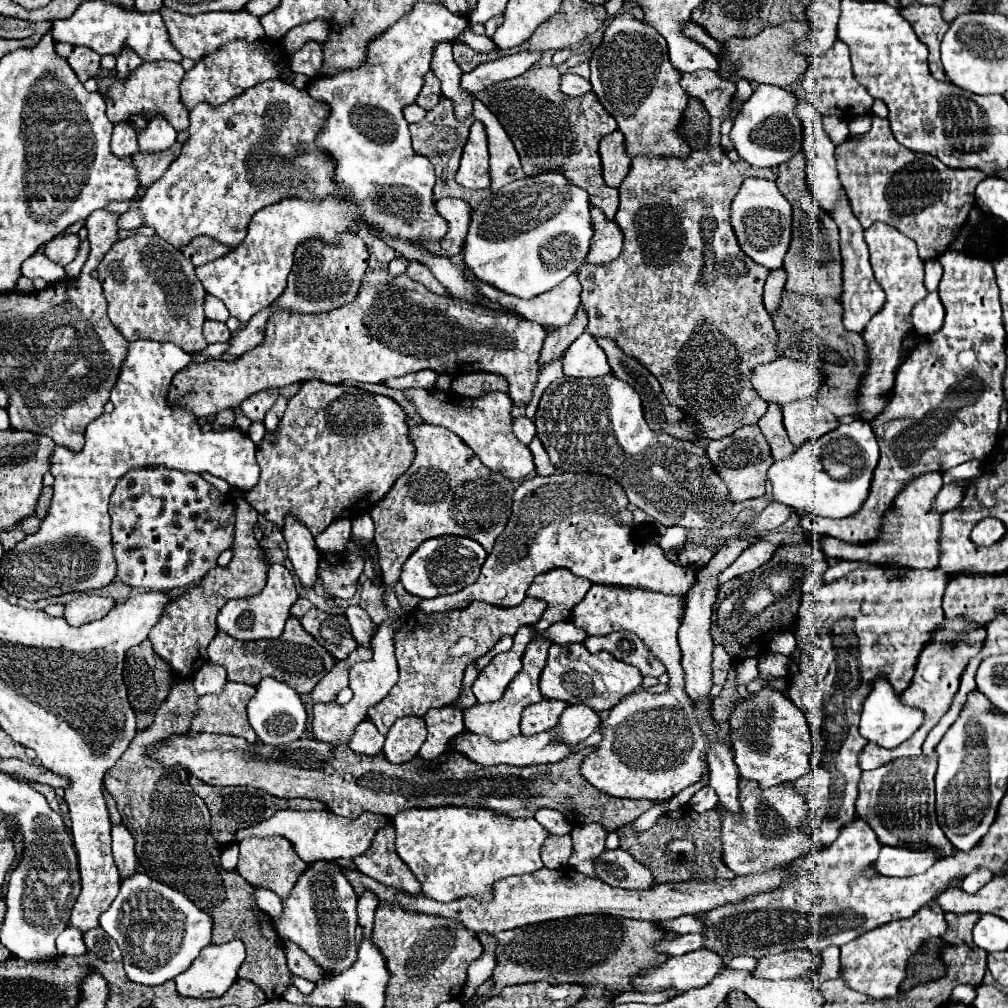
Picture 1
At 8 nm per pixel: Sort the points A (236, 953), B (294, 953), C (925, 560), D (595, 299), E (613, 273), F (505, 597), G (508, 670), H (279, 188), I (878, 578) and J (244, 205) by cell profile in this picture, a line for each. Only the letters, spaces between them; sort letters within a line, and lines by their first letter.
A
B
C
D E
F
G
H J
I

